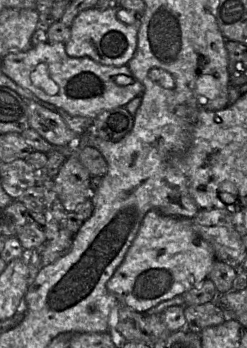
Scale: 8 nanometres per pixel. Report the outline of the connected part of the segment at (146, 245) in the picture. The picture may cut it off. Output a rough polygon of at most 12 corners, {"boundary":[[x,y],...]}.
{"boundary":[[145,214],[106,284],[146,313],[216,260],[184,219]]}

